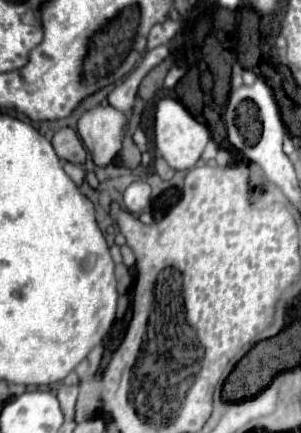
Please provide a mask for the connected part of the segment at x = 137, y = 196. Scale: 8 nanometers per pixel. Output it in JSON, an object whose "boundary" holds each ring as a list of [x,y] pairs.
{"boundary":[[[132,182],[124,192],[124,206],[132,214],[140,214],[150,204],[150,186],[146,182]]]}

